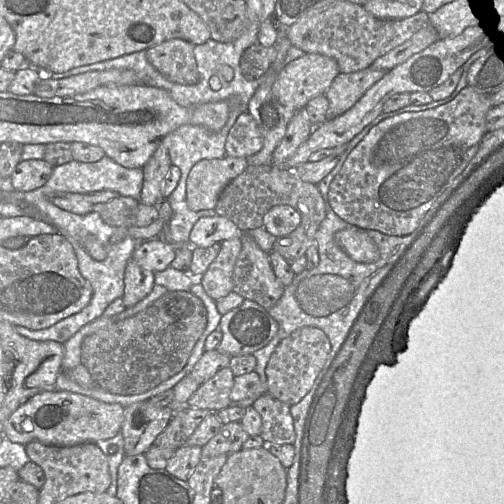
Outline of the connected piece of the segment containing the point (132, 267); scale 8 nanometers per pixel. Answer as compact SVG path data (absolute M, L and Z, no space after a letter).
M133 259L129 260L124 273L125 308L130 308L144 299L155 285L152 271L142 268Z

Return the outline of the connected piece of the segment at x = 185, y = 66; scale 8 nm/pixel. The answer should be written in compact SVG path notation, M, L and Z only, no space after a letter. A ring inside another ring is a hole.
M171 39L146 50L147 60L168 81L194 85L199 81L199 71L194 55L195 45Z

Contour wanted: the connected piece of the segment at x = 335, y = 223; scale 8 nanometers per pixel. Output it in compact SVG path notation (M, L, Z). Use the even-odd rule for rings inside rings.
M397 110L379 115L346 144L336 166L317 184L317 188L323 197L326 207L326 216L315 235L319 263L311 270L305 269L301 273L296 274L292 283L284 287L283 294L279 301L267 310L269 315L278 323L278 332L265 347L252 354L257 361L254 371L258 374L260 383L265 389L264 394L267 393L266 367L272 353L283 339L299 328L307 326L315 327L322 330L327 335L331 344L331 350L322 369L330 368L360 310L381 280L389 272L423 227L417 226L413 232L405 236L390 236L376 230L368 230L368 236L372 239L378 249L378 258L372 263L360 263L352 260L334 241L334 235L336 232L355 226L338 217L329 205L328 191L332 180L341 170L349 153L364 139L373 127L386 119L403 113L404 112Z

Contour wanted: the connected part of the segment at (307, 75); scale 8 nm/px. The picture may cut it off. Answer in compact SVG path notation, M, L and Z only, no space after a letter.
M306 53L278 73L273 94L282 105L298 111L312 98L324 95L338 74L340 70L335 59Z

